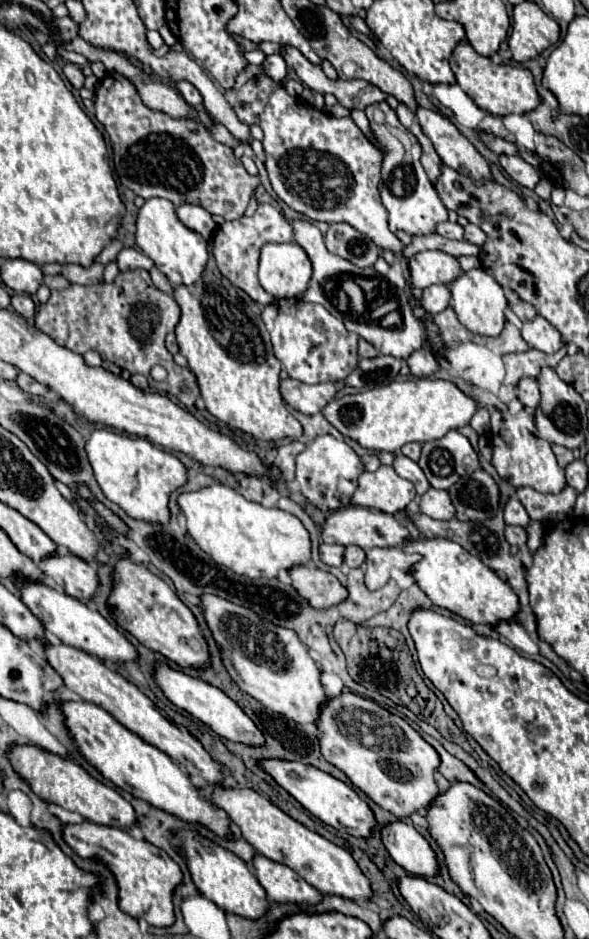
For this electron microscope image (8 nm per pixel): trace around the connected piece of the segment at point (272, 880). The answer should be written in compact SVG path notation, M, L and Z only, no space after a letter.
M255 855L253 867L257 871L259 883L275 903L317 905L323 901L323 895L287 865L275 863L263 855Z

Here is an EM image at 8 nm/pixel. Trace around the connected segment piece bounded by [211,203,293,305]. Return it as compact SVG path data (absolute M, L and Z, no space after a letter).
M261 203L251 217L225 221L223 225L219 225L219 229L211 237L213 257L223 277L227 277L233 285L241 287L253 301L263 303L263 305L269 305L275 299L265 289L259 289L259 281L257 281L259 251L265 243L287 243L287 241L293 241L293 229L287 223L287 219L269 203Z

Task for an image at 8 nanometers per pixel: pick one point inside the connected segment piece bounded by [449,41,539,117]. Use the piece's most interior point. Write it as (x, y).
(498, 89)

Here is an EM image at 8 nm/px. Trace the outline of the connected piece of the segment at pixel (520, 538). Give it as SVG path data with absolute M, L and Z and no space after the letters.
M505 525L505 539L509 541L509 545L523 545L527 541L527 535L525 535L523 527Z

